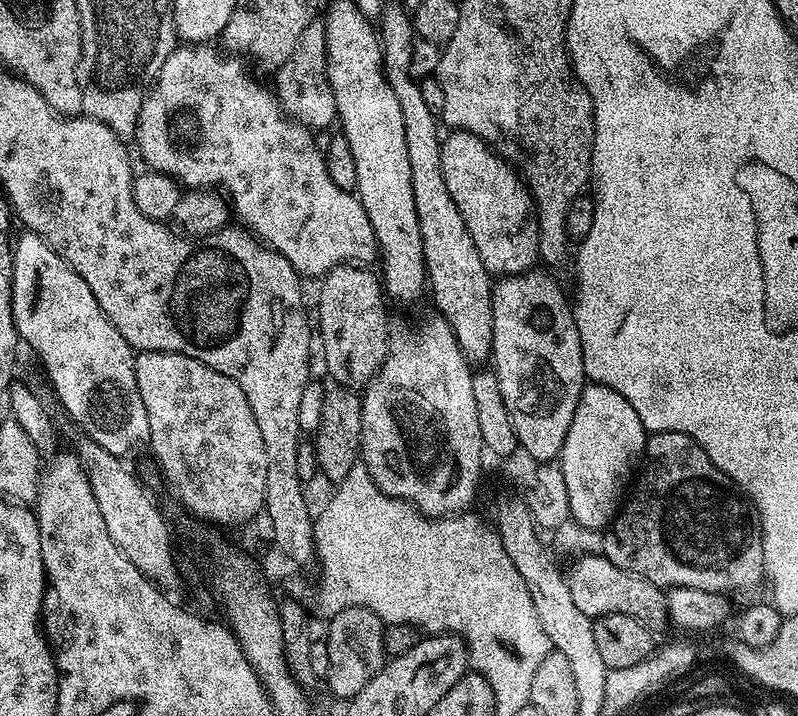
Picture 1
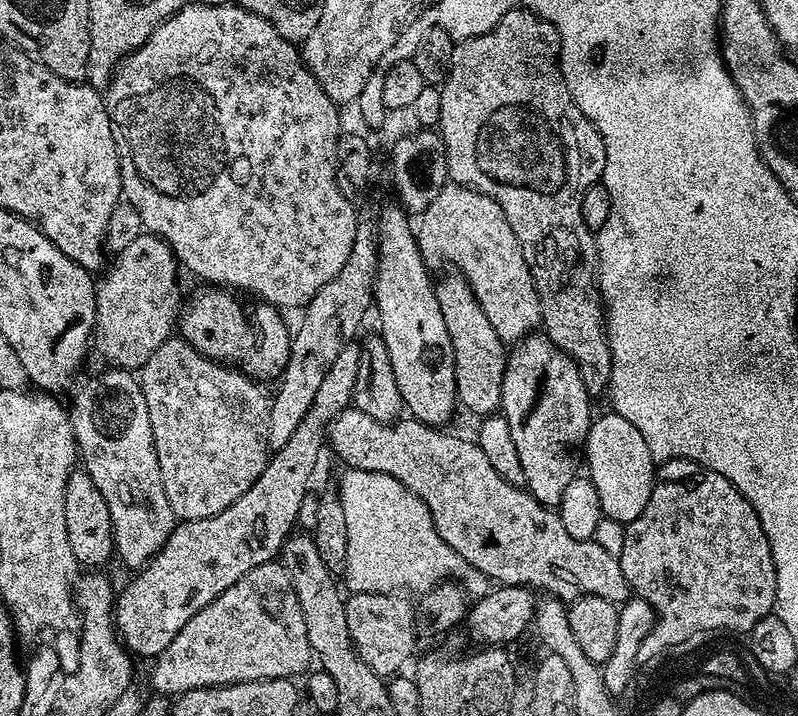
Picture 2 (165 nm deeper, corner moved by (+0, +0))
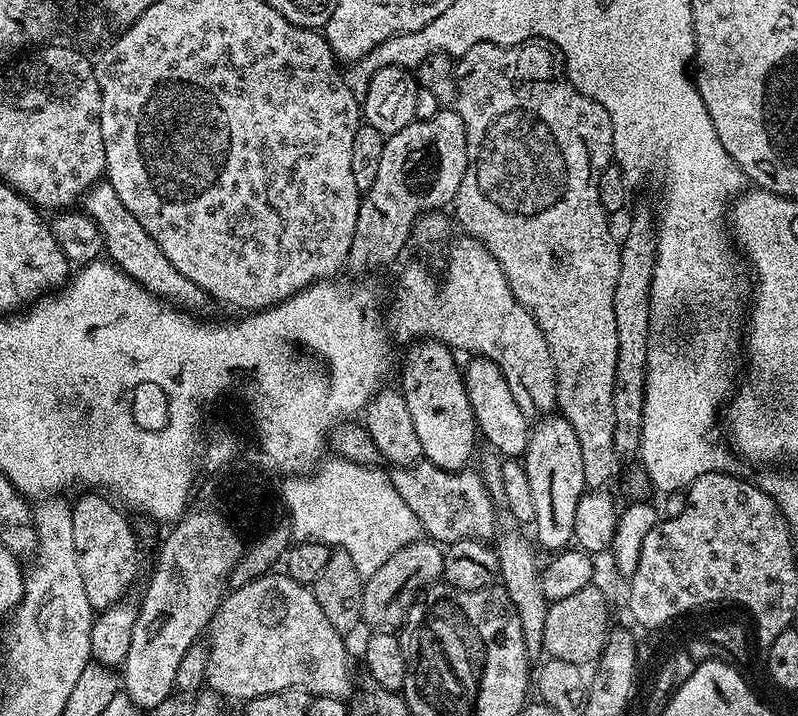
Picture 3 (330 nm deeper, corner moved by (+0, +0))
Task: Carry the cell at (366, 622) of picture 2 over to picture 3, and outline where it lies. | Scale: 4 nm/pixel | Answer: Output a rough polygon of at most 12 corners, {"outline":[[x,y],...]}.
{"outline":[[421,538],[364,581],[363,623],[396,630],[419,588],[444,575]]}

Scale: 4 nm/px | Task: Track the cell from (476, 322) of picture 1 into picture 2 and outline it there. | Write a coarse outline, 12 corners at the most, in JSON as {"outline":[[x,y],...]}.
{"outline":[[459,272],[435,281],[456,398],[499,409],[506,342]]}

